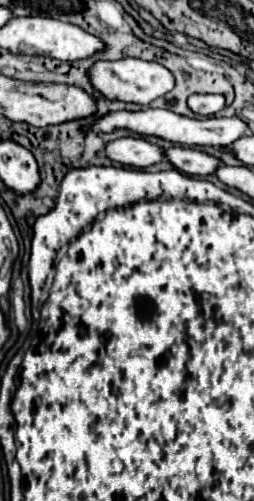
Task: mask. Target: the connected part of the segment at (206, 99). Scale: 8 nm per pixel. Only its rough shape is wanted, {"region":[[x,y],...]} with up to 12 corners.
{"region":[[194,94],[188,106],[198,116],[226,108],[222,94]]}

